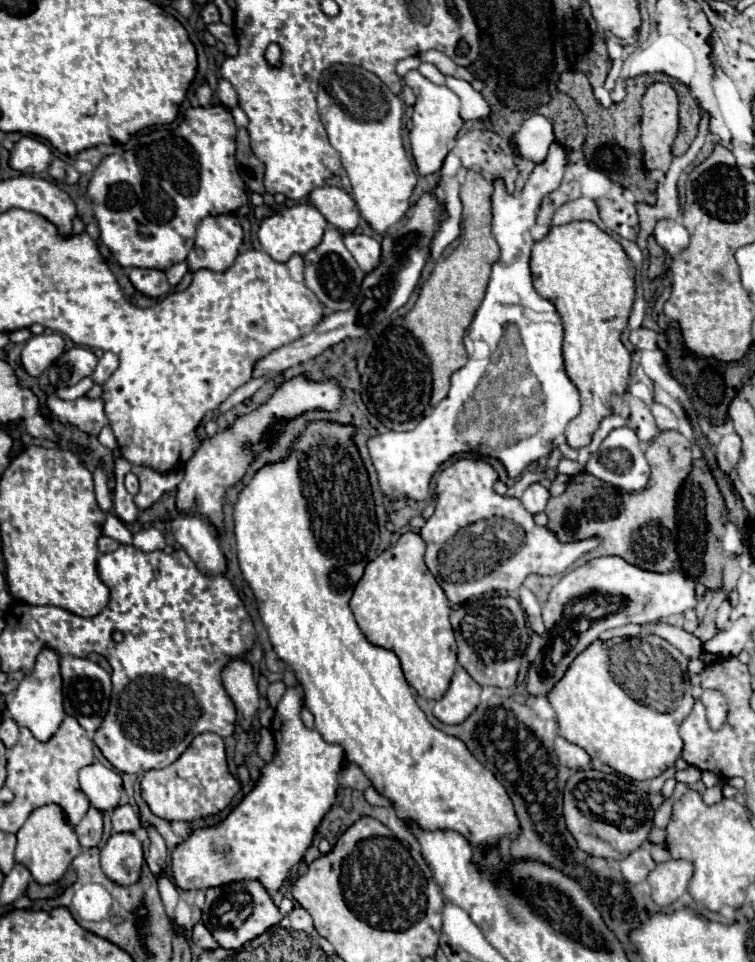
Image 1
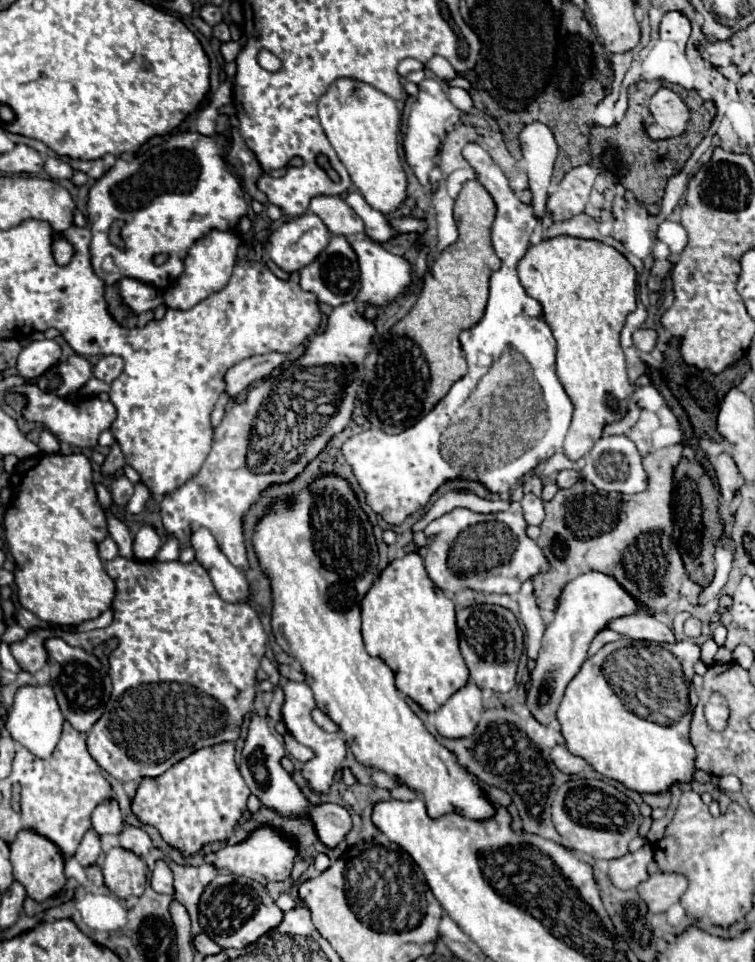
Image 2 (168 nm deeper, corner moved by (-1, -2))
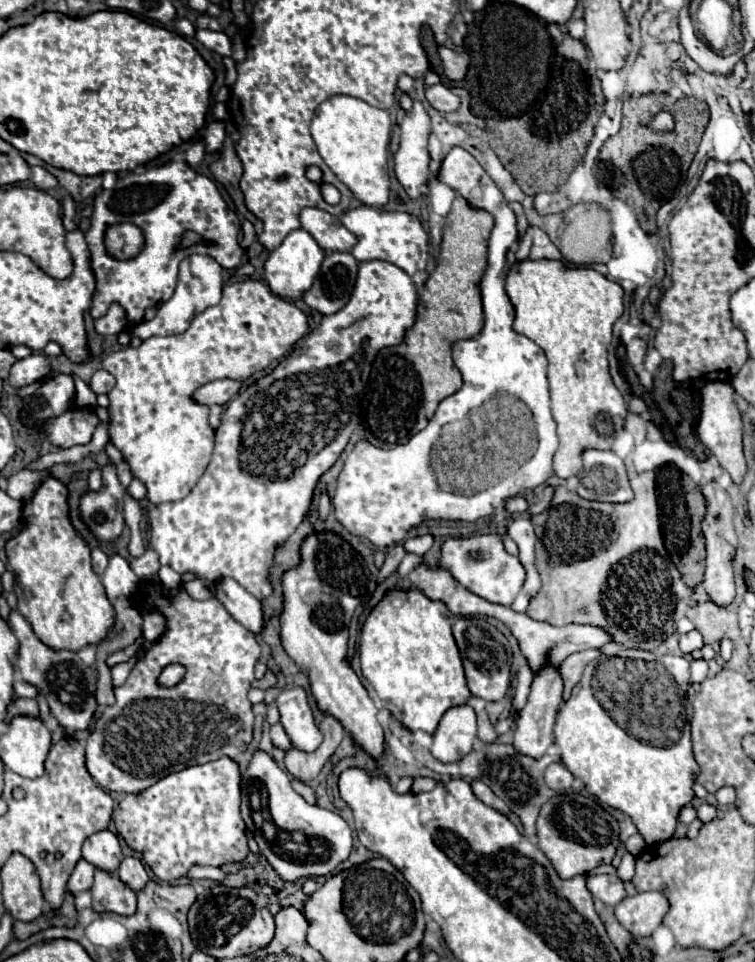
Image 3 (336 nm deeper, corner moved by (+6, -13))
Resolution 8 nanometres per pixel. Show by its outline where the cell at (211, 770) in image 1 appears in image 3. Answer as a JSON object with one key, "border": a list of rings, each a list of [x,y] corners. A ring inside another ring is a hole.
{"border":[[[221,757],[215,761],[209,761],[205,765],[193,765],[179,773],[171,773],[163,779],[159,779],[149,789],[125,795],[123,801],[113,811],[113,821],[117,831],[123,835],[127,845],[141,855],[141,859],[153,869],[153,873],[163,881],[175,881],[193,865],[211,865],[221,867],[229,861],[243,861],[249,853],[247,839],[245,839],[245,823],[239,813],[241,803],[241,773],[233,759]]]}

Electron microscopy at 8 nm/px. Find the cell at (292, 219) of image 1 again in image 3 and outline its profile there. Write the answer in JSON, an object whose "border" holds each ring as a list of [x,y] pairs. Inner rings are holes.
{"border":[[[297,229],[293,233],[289,233],[283,239],[283,243],[277,249],[273,249],[265,261],[265,279],[271,287],[271,291],[281,297],[299,299],[313,285],[313,279],[319,273],[323,257],[325,257],[325,251],[317,245],[317,241],[311,237],[311,233],[307,233],[305,229]]]}

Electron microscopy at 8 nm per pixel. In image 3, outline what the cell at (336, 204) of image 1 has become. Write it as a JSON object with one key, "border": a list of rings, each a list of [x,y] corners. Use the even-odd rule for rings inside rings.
{"border":[[[305,207],[301,211],[301,227],[309,231],[325,251],[351,251],[355,245],[355,235],[323,209]]]}

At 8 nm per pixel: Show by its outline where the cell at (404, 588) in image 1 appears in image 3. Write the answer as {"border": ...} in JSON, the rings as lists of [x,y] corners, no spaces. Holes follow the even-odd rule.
{"border":[[[389,589],[383,599],[371,609],[365,617],[359,631],[359,657],[363,661],[363,677],[373,685],[377,697],[383,701],[383,707],[401,721],[409,731],[427,731],[433,733],[441,715],[455,707],[467,703],[471,691],[467,689],[459,649],[451,633],[453,613],[441,601],[425,597],[419,589]]]}

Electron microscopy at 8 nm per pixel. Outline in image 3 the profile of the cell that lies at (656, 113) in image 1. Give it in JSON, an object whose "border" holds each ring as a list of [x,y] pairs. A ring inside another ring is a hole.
{"border":[[[661,111],[655,117],[651,117],[651,121],[649,121],[647,127],[655,129],[655,131],[671,131],[671,129],[675,129],[675,119],[671,117],[671,113]]]}

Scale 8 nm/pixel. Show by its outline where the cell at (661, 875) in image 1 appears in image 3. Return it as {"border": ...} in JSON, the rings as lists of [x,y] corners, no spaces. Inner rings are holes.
{"border":[[[645,891],[633,897],[625,897],[615,907],[615,915],[633,935],[651,935],[661,925],[667,909],[669,901],[663,893]]]}

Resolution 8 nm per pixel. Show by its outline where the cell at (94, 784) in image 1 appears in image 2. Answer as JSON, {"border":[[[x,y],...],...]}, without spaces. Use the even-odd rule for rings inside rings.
{"border":[[[116,800],[98,806],[92,812],[92,830],[102,838],[106,834],[114,834],[118,836],[124,830],[124,820],[120,816],[120,808],[116,804]]]}

